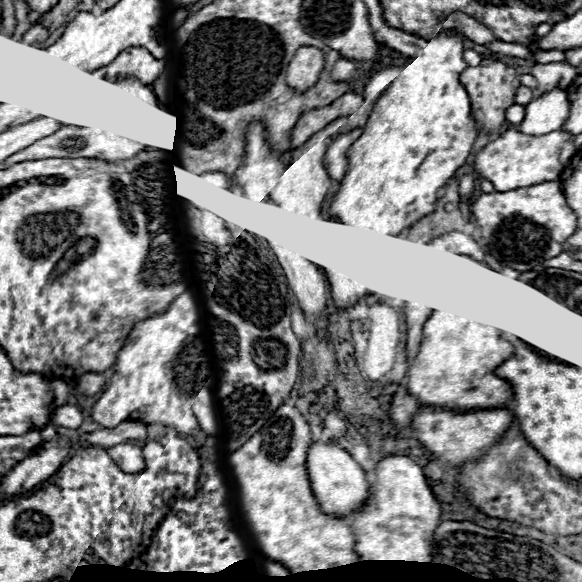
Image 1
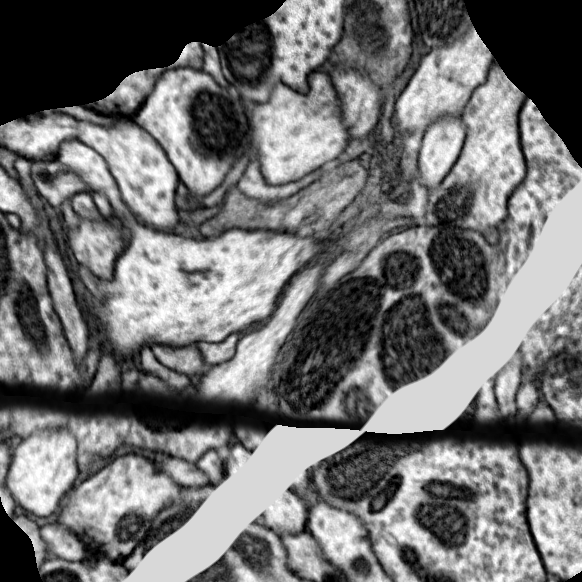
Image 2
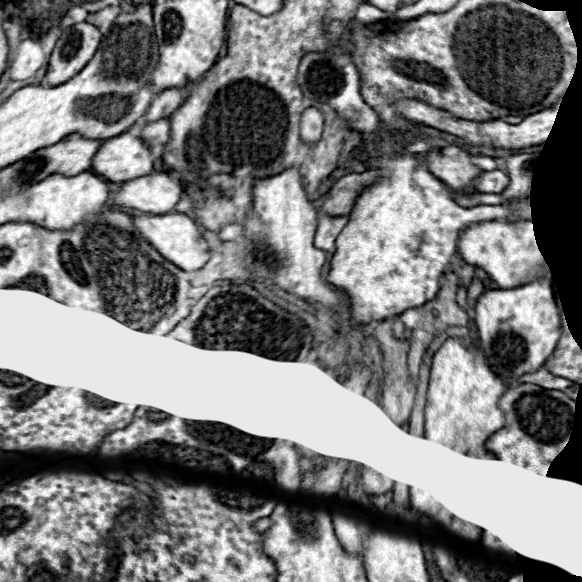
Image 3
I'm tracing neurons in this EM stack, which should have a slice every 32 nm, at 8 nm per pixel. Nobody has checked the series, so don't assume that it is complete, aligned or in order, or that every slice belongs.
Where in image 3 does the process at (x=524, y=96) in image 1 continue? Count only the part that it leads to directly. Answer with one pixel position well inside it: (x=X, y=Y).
(x=491, y=182)

